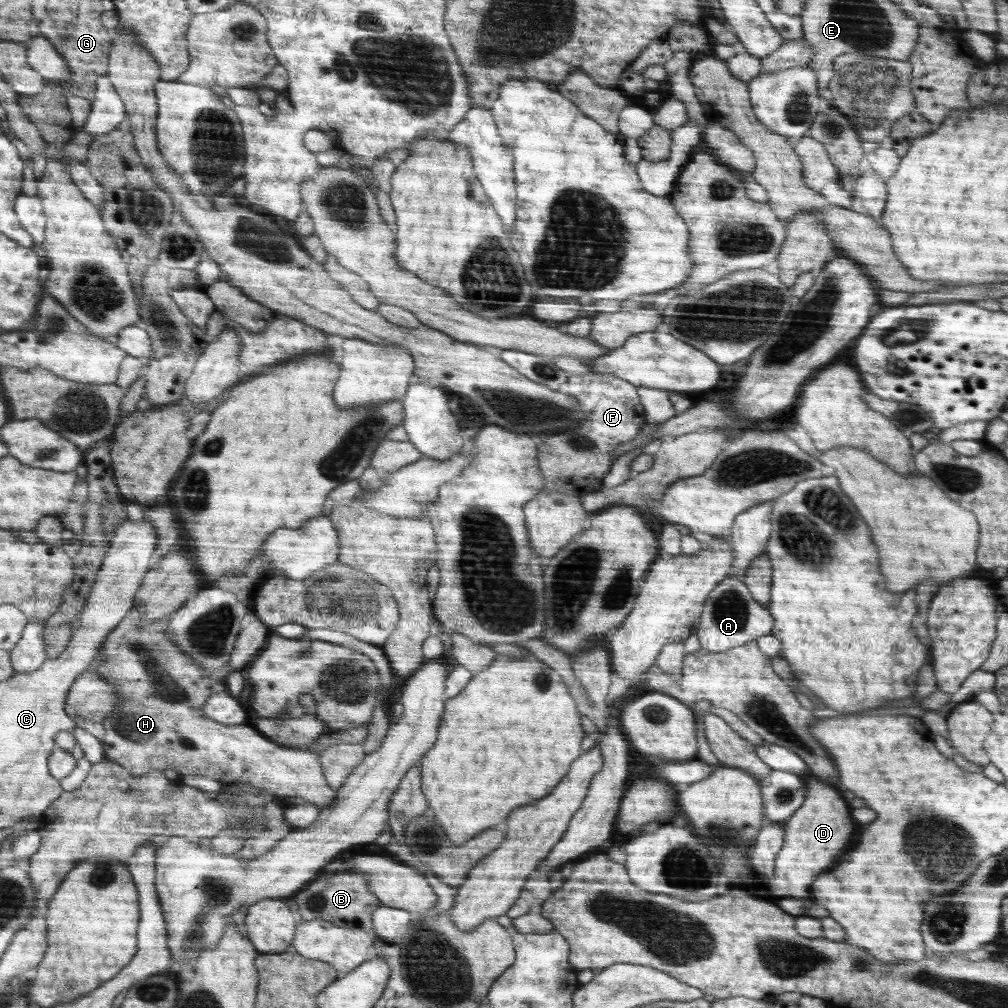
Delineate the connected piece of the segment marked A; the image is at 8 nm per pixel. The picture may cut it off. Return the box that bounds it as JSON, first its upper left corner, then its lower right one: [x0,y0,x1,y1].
[697,577,774,652]

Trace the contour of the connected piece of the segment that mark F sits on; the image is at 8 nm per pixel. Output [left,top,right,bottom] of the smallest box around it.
[532,373,645,498]

